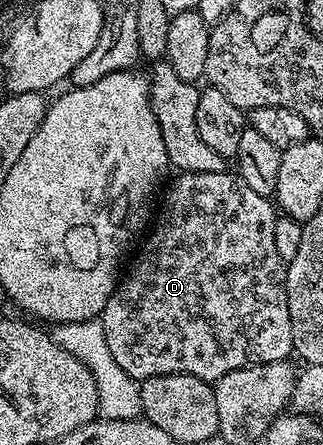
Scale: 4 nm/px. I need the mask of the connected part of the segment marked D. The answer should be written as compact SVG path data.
M230 170L217 173L186 173L176 174L167 196L163 199L163 208L159 211L159 220L150 228L149 234L142 240L143 248L131 267L131 272L120 278L115 291L105 305L101 322L105 329L105 345L109 345L109 353L117 360L117 365L125 369L131 379L142 381L158 375L192 375L214 384L216 379L225 377L225 373L236 371L242 367L284 361L292 354L293 329L289 321L289 301L287 300L287 285L285 282L285 264L277 253L277 244L273 242L273 225L277 218L276 208L272 200L261 193L253 193L249 185L245 185L238 174Z

